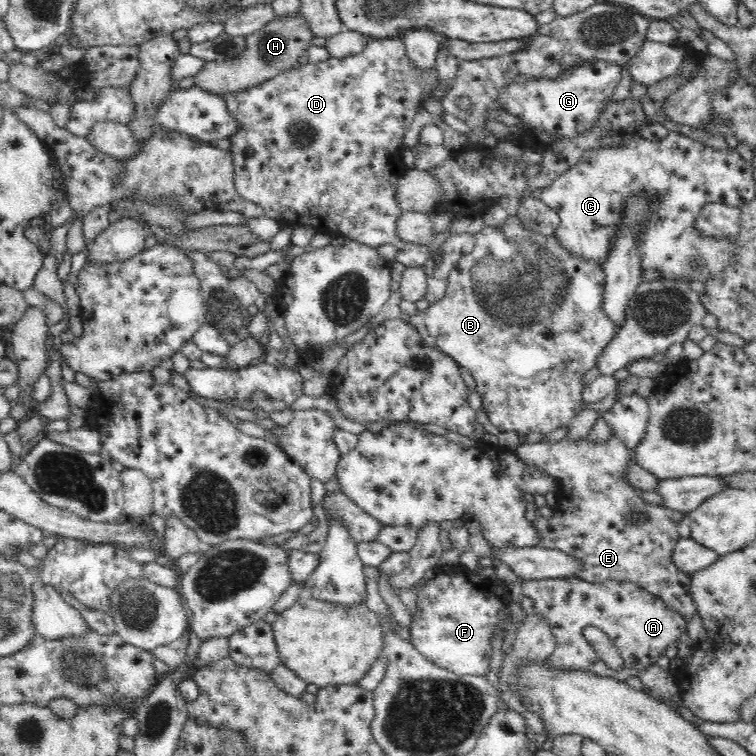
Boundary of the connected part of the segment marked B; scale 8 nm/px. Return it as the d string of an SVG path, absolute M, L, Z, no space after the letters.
M517 214L509 215L499 228L486 225L474 235L473 251L463 256L454 265L450 272L449 283L444 296L438 302L431 303L426 311L418 311L414 316L411 316L409 323L418 330L422 340L428 346L440 349L452 358L460 368L464 367L470 371L482 398L483 411L491 424L500 432L516 432L521 438L524 438L530 433L545 435L553 430L564 428L564 426L570 424L570 419L582 409L582 392L584 390L582 380L586 376L586 372L597 366L600 354L604 352L604 348L614 338L618 329L610 320L605 318L604 311L601 310L604 271L602 267L596 266L593 262L570 256L569 252L566 252L565 248L561 248L557 243L553 234L552 236L542 236L524 228Z

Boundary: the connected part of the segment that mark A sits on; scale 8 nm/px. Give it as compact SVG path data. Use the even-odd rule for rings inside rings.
M577 576L544 577L540 580L522 581L526 606L535 612L549 627L554 639L554 651L545 660L555 672L580 670L602 678L614 678L625 682L630 676L646 673L648 667L658 662L660 654L677 644L686 630L682 615L666 606L666 603L632 582L602 582L592 584ZM596 626L606 632L624 659L624 670L616 672L599 659L590 642L584 636L584 628Z

